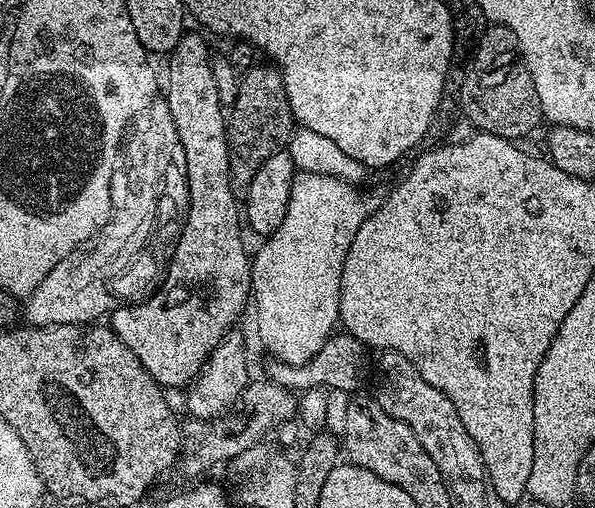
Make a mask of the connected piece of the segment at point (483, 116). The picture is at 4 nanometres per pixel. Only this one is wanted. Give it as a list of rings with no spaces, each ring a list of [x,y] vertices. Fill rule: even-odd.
[[[491,24],[487,28],[485,35],[481,37],[478,41],[477,49],[473,50],[472,57],[474,57],[474,62],[470,65],[470,70],[466,73],[466,78],[462,81],[462,105],[460,101],[460,113],[467,117],[475,126],[473,127],[477,132],[487,133],[488,135],[496,135],[497,137],[503,137],[509,141],[517,142],[518,137],[526,137],[538,124],[543,124],[544,118],[541,111],[540,100],[537,99],[535,84],[532,83],[532,77],[529,75],[529,71],[525,66],[520,63],[520,52],[516,35],[509,29],[508,26],[502,26],[498,24]]]

